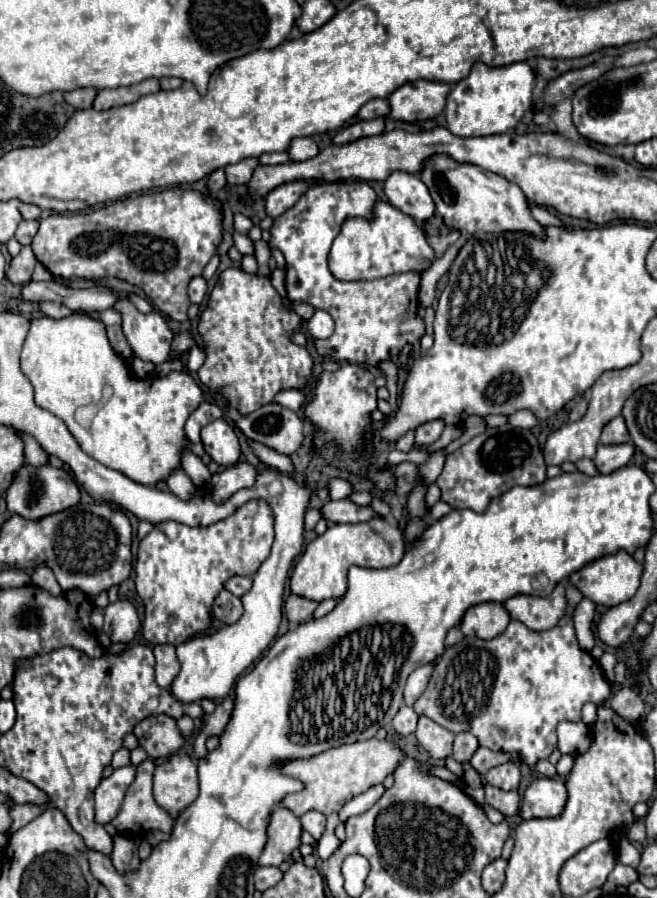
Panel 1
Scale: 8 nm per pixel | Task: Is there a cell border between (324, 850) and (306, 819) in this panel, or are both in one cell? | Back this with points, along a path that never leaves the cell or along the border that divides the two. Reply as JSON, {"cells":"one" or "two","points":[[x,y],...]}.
{"cells":"two","points":[[318,841],[322,837],[323,831],[325,831],[326,829],[327,817]]}

